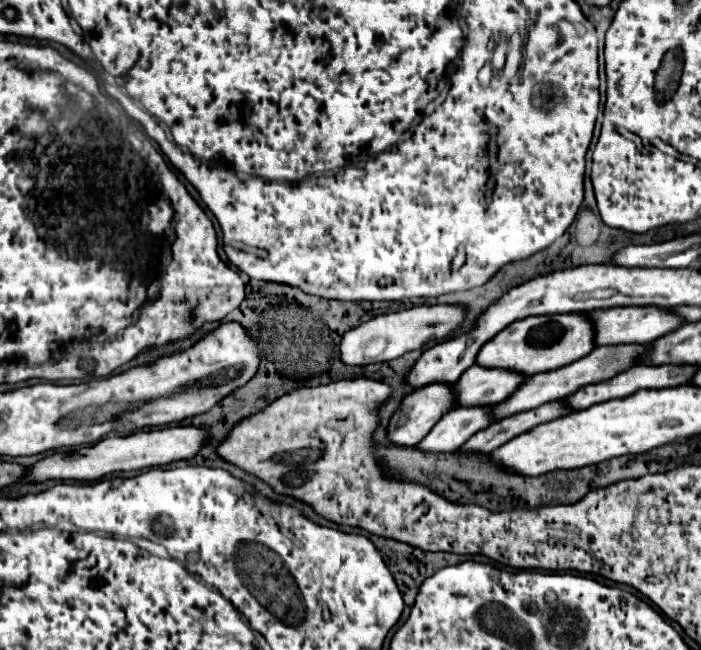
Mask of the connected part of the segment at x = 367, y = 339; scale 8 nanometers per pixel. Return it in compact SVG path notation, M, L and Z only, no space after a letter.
M436 304L436 306L414 306L410 310L400 310L392 314L380 314L358 328L350 328L344 332L340 342L340 360L348 366L368 366L376 362L388 362L400 358L410 350L418 350L424 344L440 342L448 338L464 320L464 308Z

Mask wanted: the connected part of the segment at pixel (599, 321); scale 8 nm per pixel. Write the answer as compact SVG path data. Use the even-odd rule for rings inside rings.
M608 308L594 310L586 314L594 326L594 344L596 346L614 346L614 344L650 344L658 336L682 326L666 308Z

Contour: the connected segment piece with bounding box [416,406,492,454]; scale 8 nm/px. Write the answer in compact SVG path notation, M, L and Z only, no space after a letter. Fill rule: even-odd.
M490 406L486 408L454 408L446 412L424 440L416 446L420 452L448 454L458 450L472 434L492 424Z

